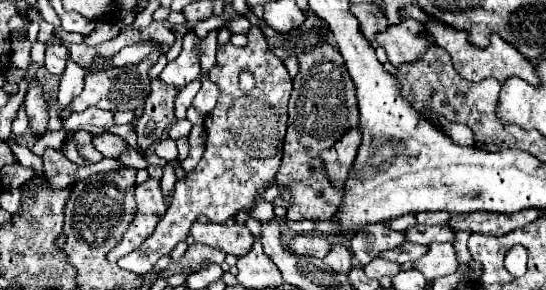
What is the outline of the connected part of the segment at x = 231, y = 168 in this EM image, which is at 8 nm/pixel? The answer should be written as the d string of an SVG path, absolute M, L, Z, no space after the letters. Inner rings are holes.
M253 24L247 32L247 38L249 42L243 48L233 44L217 48L217 62L209 70L209 78L223 88L223 94L213 112L205 118L205 154L197 168L175 182L173 204L159 220L155 232L139 248L119 260L123 270L147 274L161 256L169 254L177 242L187 238L193 222L199 218L219 224L225 222L239 208L251 206L251 202L269 188L269 182L275 180L277 168L281 164L287 128L287 100L293 84L283 60L269 50L263 30ZM243 68L249 68L257 80L257 86L251 94L245 94L237 86L239 72Z

